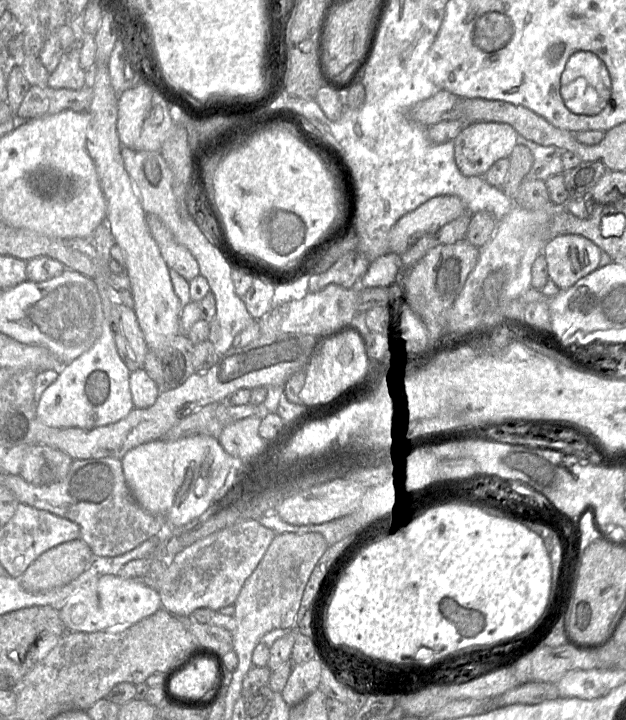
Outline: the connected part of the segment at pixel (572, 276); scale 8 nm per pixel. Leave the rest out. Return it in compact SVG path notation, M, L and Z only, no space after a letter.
M565 234L547 242L542 254L547 262L549 279L559 287L560 291L563 291L600 267L602 250L581 235Z

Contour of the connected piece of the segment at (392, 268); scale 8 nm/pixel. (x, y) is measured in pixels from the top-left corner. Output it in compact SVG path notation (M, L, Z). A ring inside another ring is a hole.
M387 253L378 257L369 264L366 273L359 280L359 289L393 285L402 265L399 254Z

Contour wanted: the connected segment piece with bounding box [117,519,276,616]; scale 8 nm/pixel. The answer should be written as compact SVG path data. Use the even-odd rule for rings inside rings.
M256 519L239 520L217 532L202 538L184 548L171 559L146 557L131 560L118 572L118 576L130 579L158 590L162 608L174 616L191 616L198 608L209 608L213 611L235 603L244 583L254 572L276 533L264 527Z

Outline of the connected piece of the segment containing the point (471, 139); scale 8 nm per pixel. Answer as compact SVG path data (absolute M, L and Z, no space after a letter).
M507 123L466 124L454 139L455 162L465 176L483 176L499 159L508 157L519 134Z

